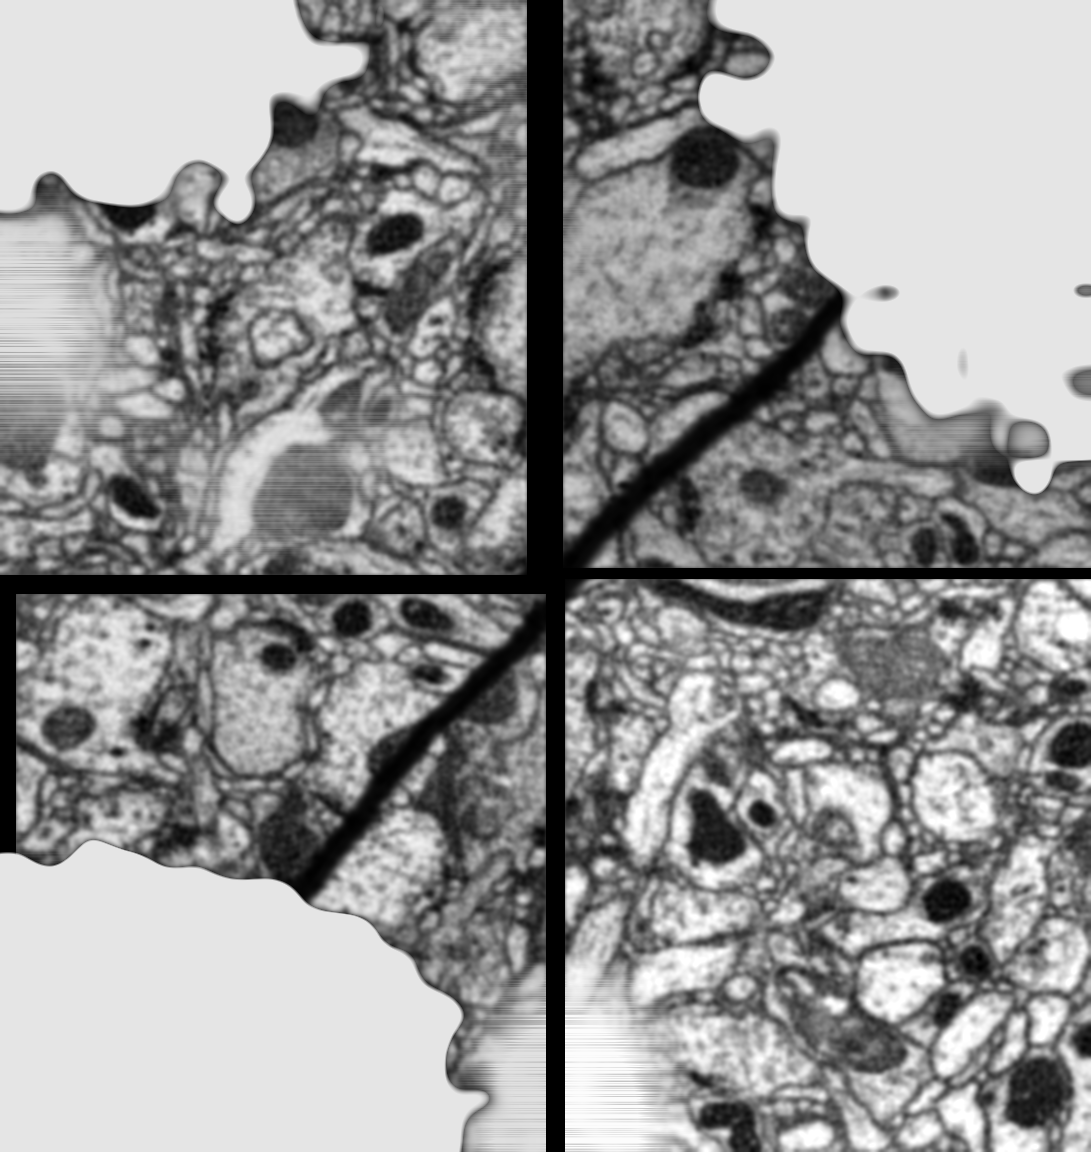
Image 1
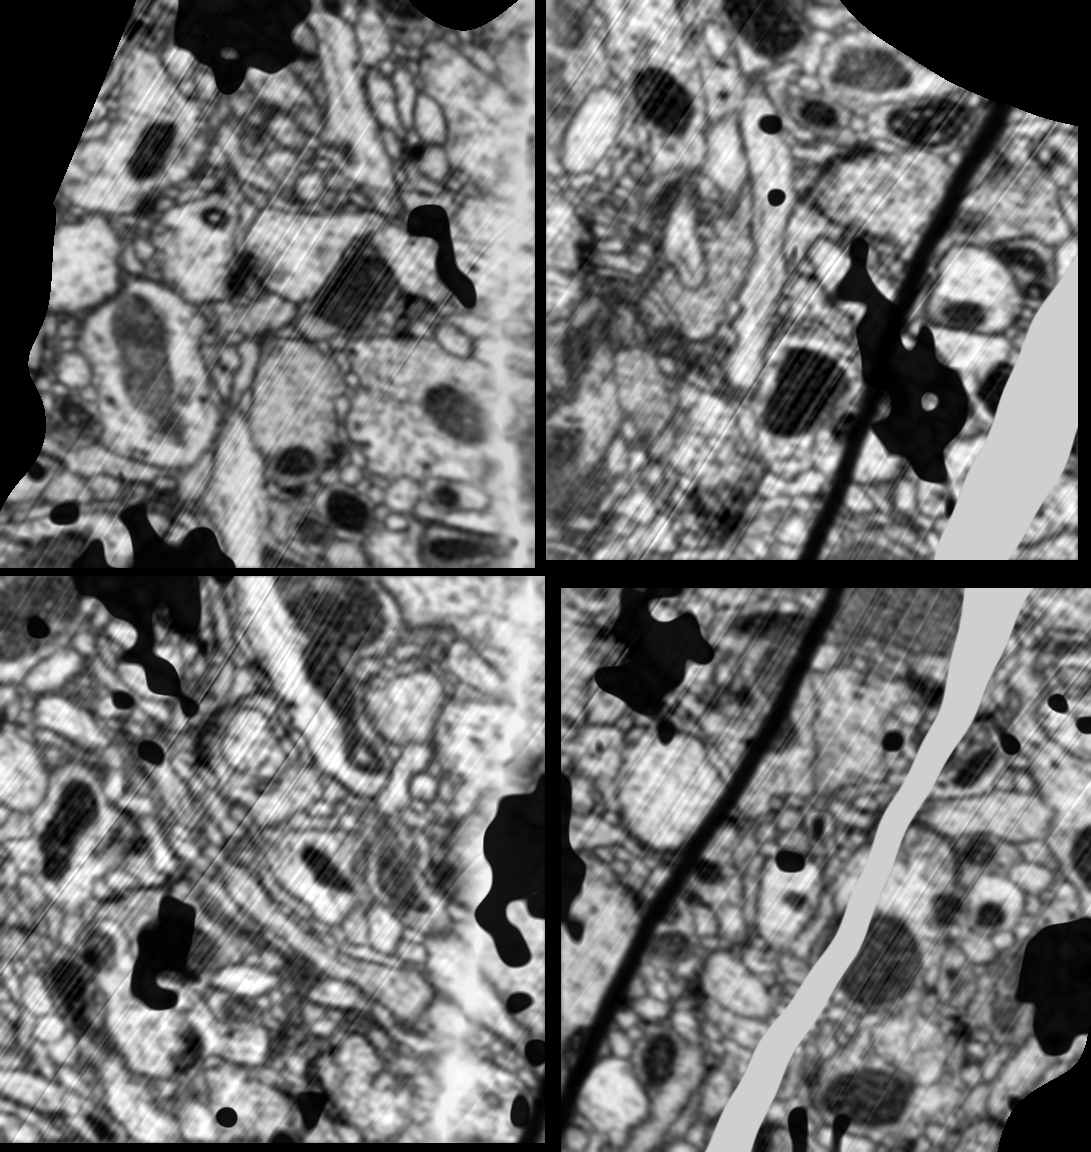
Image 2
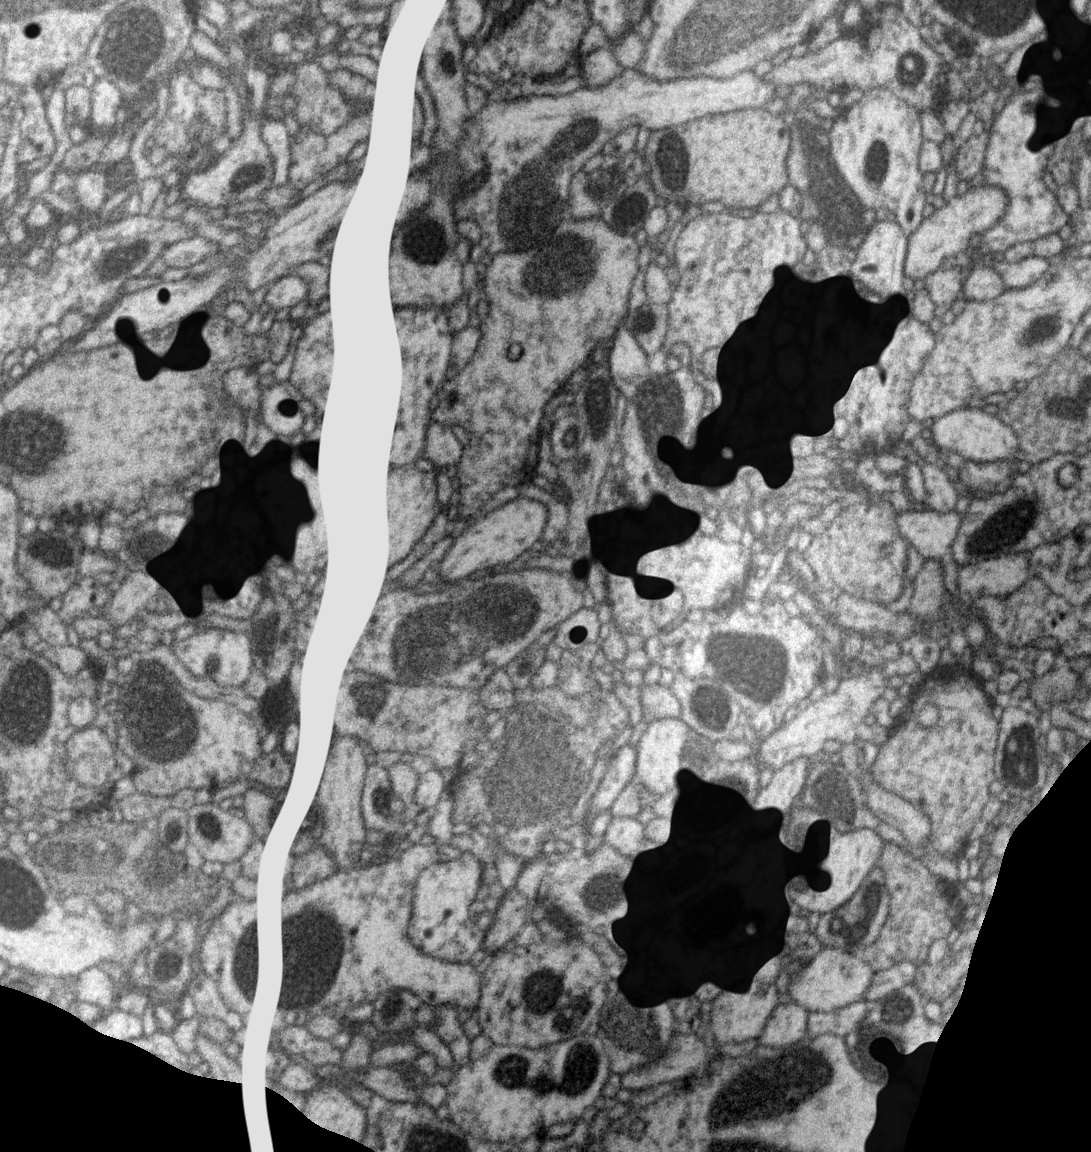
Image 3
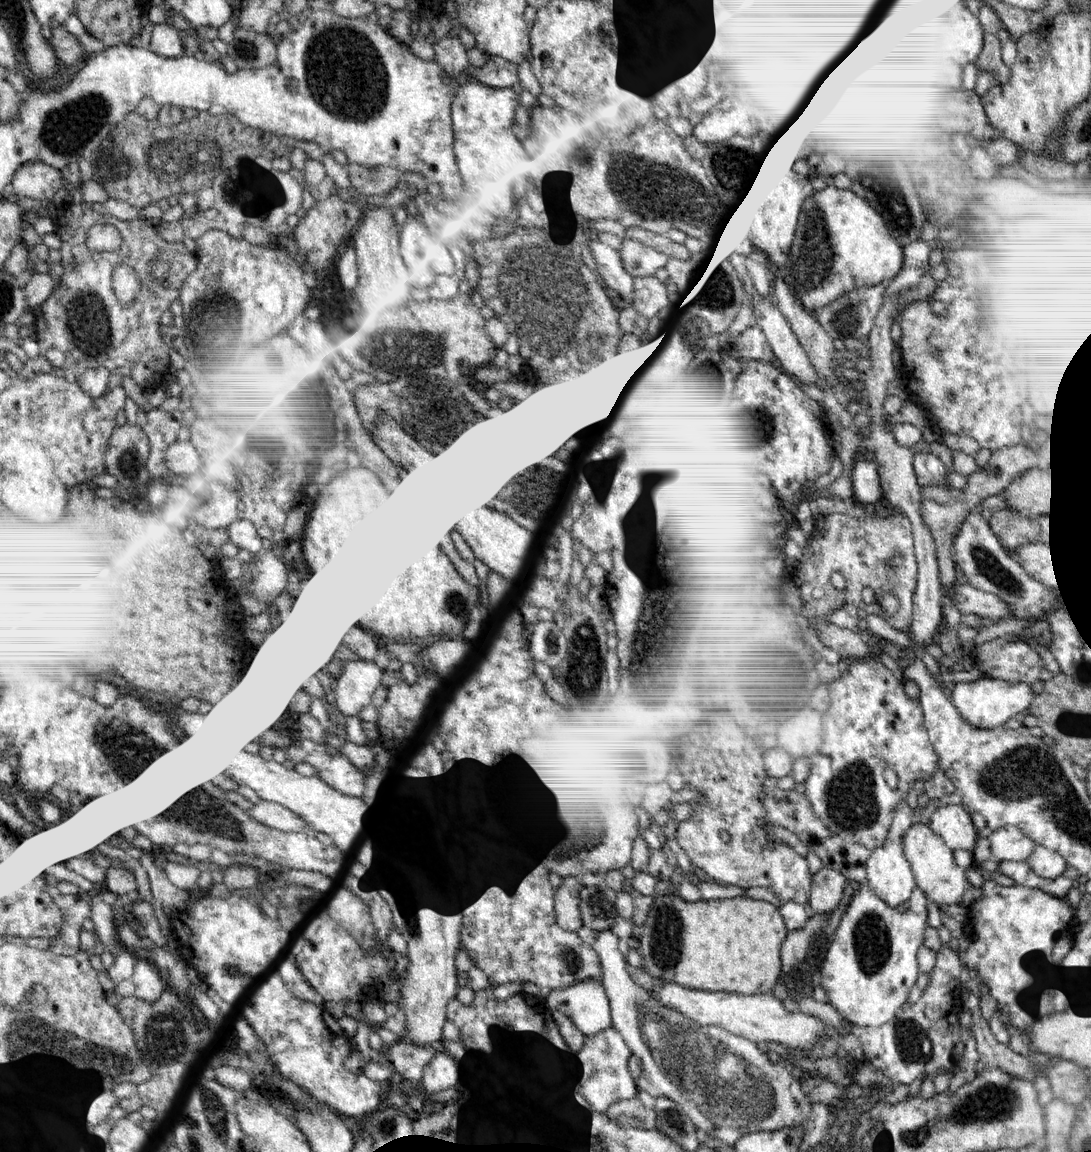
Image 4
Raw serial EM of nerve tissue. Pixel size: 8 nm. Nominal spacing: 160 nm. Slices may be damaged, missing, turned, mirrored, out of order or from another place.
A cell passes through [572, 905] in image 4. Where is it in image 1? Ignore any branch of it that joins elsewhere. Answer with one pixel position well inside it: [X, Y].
[429, 608]

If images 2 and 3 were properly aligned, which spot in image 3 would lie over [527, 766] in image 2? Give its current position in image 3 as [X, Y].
[307, 387]

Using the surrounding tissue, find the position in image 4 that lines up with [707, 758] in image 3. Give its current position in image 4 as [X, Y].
[708, 328]

